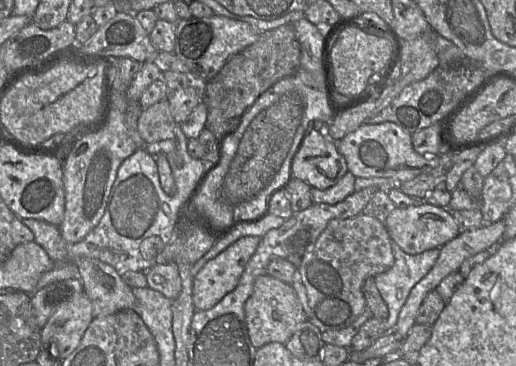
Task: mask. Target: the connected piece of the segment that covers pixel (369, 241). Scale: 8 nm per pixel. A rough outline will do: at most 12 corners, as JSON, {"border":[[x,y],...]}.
{"border":[[332,219],[291,284],[321,332],[367,310],[394,264],[385,224]]}

